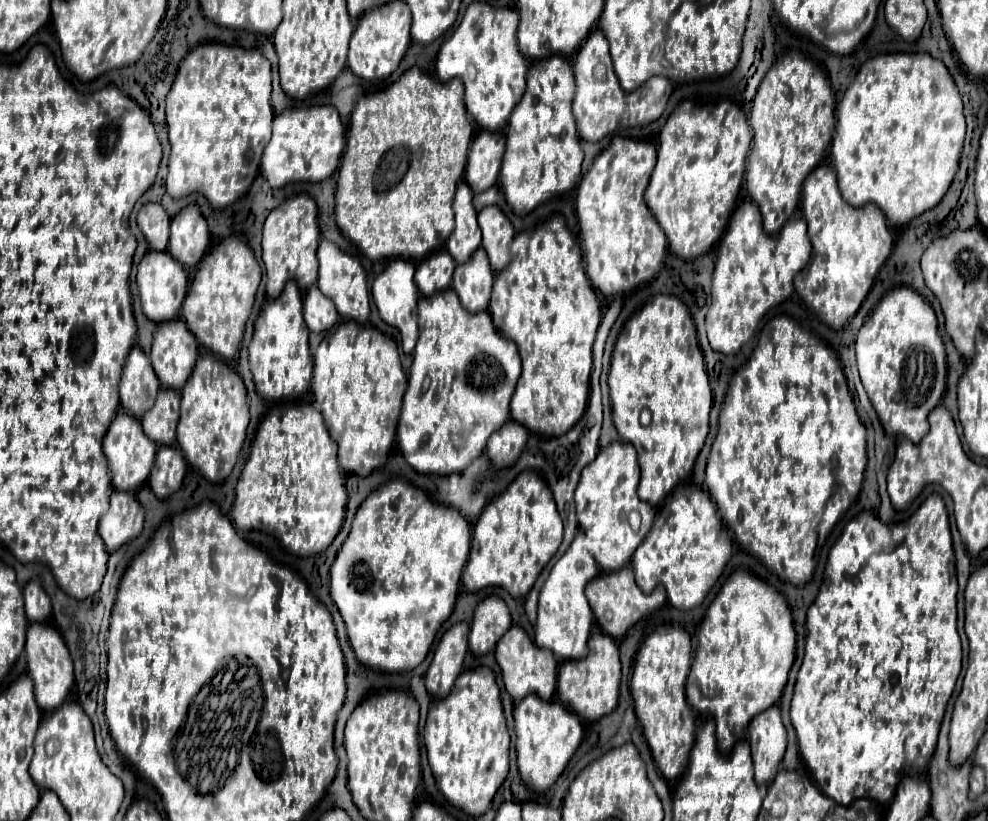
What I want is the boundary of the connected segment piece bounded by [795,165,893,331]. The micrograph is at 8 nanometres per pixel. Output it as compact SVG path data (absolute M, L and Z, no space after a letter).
M827 165L817 167L807 177L801 209L809 227L813 253L809 265L795 277L795 291L825 325L839 331L857 313L873 287L879 267L893 249L893 233L877 205L853 207L843 201L837 187L837 175Z

